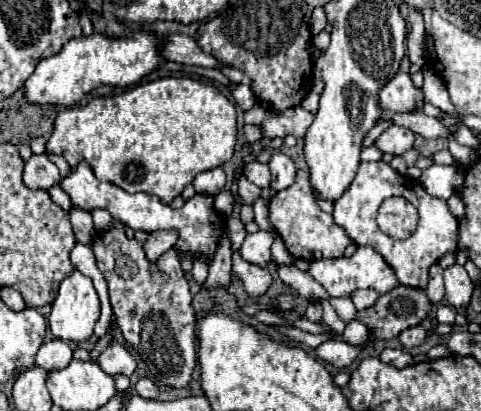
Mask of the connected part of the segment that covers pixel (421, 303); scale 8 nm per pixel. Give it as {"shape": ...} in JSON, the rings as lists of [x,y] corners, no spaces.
{"shape":[[[398,285],[390,293],[384,293],[370,309],[358,311],[358,321],[372,327],[376,339],[392,339],[404,329],[424,323],[430,309],[432,303],[422,289]]]}

